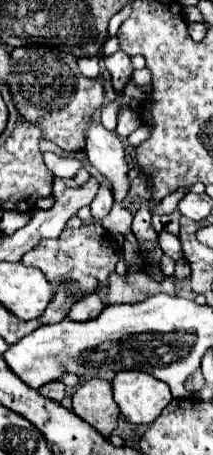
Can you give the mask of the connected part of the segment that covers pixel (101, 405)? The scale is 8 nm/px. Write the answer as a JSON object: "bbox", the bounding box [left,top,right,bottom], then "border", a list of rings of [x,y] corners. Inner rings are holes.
{"bbox":[72,378,120,438],"border":[[[92,378],[76,388],[72,396],[72,410],[106,438],[116,428],[120,414],[112,398],[112,384],[102,378]]]}

